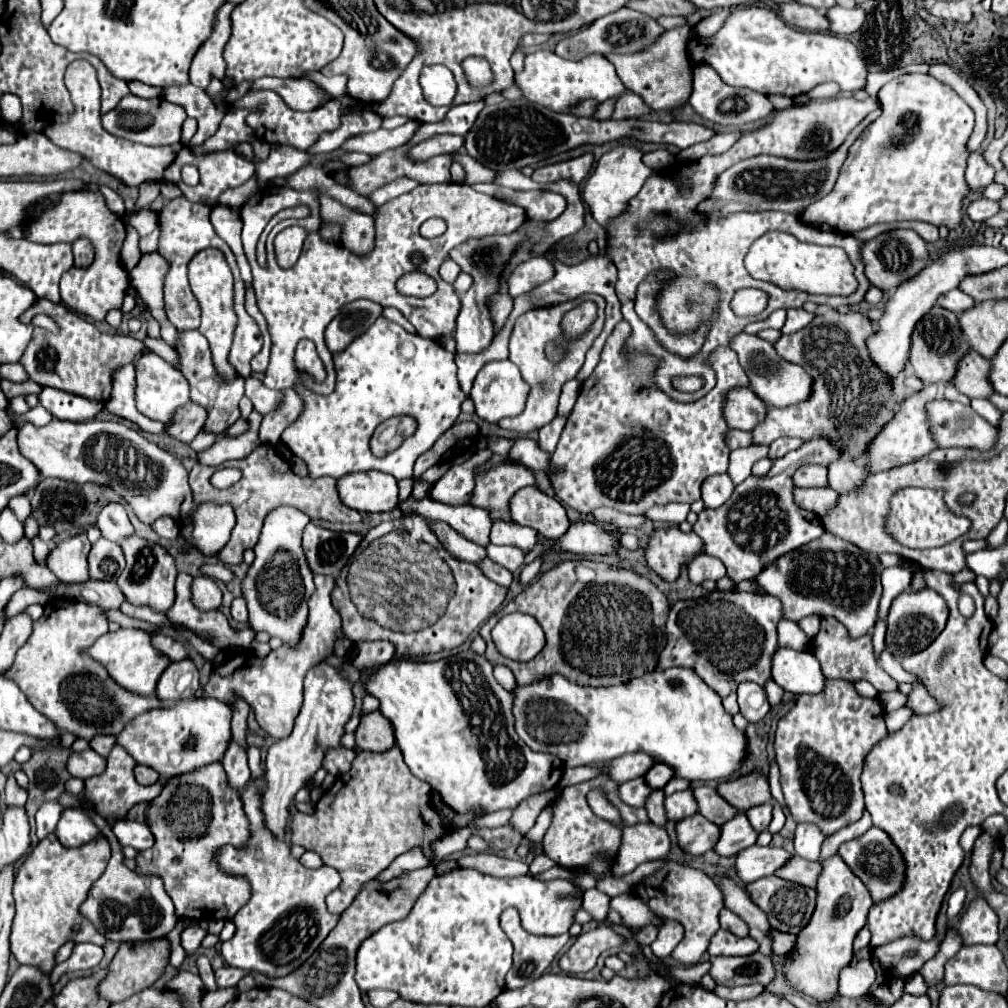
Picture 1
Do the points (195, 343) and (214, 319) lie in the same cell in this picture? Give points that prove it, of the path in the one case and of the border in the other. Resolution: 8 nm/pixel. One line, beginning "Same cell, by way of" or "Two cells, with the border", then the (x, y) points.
Two cells, with the border (198, 330), (209, 340), (213, 361), (217, 368), (216, 372), (221, 376), (221, 379), (232, 381), (237, 375)

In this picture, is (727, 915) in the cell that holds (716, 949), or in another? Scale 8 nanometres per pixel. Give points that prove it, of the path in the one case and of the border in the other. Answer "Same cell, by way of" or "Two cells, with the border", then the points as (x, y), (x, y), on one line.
Two cells, with the border (721, 929), (727, 930), (728, 932), (732, 932), (732, 934), (735, 934), (736, 936), (742, 938), (749, 937)

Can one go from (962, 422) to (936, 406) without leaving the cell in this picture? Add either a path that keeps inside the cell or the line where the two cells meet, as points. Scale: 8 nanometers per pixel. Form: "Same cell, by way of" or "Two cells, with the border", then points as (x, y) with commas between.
Same cell, by way of (949, 414)

